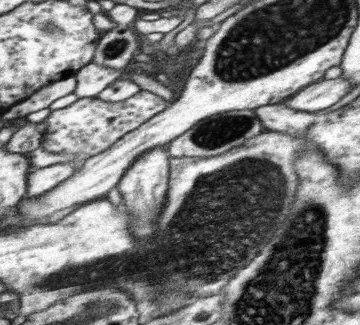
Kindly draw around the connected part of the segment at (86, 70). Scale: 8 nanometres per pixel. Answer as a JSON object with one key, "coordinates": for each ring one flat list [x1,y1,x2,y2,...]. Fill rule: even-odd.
{"coordinates":[[91,63,83,67,76,75,77,86,74,94,78,99,99,97,113,82,125,77,124,69,101,67,99,64]]}

